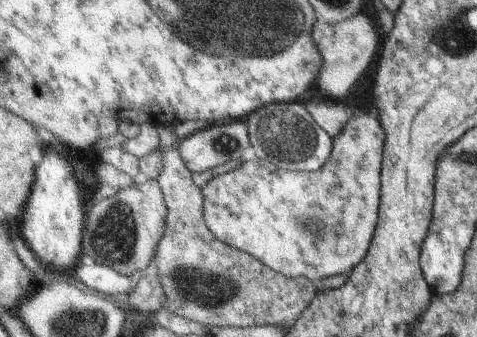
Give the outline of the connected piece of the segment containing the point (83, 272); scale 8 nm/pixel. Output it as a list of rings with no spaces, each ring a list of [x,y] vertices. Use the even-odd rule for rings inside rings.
[[[95,263],[94,265],[80,264],[73,273],[75,277],[85,283],[89,288],[106,295],[121,296],[129,295],[133,290],[132,276],[119,272],[115,267]]]

